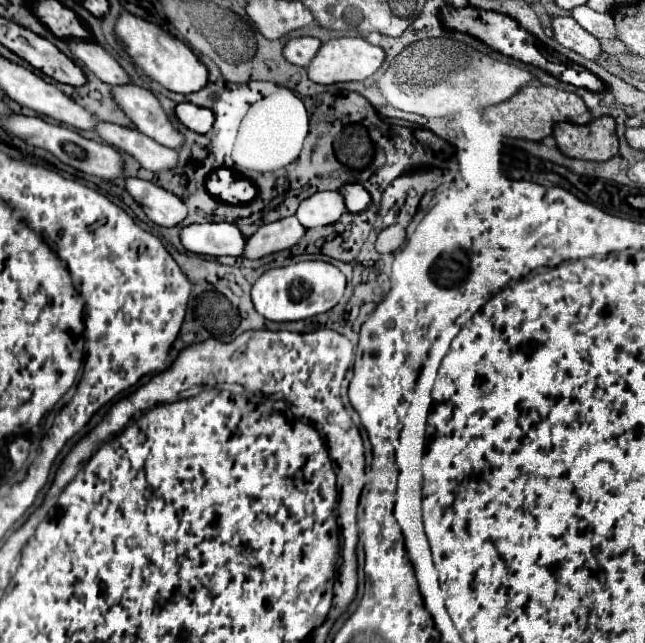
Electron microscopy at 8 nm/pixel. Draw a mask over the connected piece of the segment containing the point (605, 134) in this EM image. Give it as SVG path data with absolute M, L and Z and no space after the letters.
M598 117L588 125L558 123L552 135L558 149L572 159L608 161L618 153L616 123L612 117Z

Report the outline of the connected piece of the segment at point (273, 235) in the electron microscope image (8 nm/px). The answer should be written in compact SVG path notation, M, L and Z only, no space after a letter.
M286 217L268 225L262 225L246 243L244 249L244 257L248 259L260 259L264 255L276 253L276 251L284 251L294 247L302 235L304 235L304 227L300 225L300 221L296 217Z

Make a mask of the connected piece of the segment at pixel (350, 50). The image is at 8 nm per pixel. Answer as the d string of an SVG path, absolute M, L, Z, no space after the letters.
M340 37L340 39L330 39L320 47L316 57L312 59L308 67L308 75L314 83L346 83L346 81L364 81L372 77L384 63L384 49L368 43L362 37Z

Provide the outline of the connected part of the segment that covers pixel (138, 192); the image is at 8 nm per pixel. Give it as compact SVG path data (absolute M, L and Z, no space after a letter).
M130 177L126 181L126 191L134 197L136 203L142 205L146 217L162 227L174 227L182 223L188 215L186 205L174 193L158 187L152 181L142 181L138 177Z

